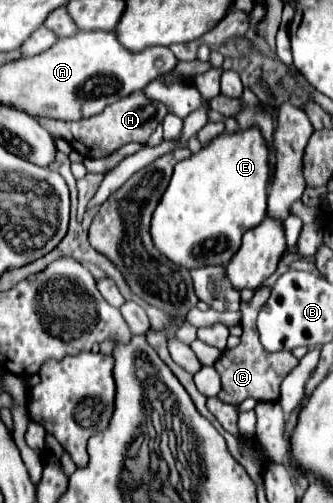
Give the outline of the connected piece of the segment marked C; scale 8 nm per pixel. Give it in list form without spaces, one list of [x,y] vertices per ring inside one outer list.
[[[260,286],[254,292],[254,298],[250,302],[240,304],[240,312],[242,312],[240,326],[244,330],[244,334],[240,338],[240,344],[236,348],[232,348],[232,350],[224,350],[220,354],[220,358],[216,360],[216,364],[214,364],[216,372],[222,378],[222,390],[220,390],[218,398],[222,402],[226,402],[226,404],[240,404],[246,398],[254,398],[258,402],[276,402],[278,396],[280,396],[282,380],[290,374],[290,370],[294,366],[298,366],[298,358],[292,352],[282,350],[282,352],[272,352],[270,354],[270,352],[264,350],[264,346],[258,340],[256,316],[260,312],[260,308],[264,306],[264,302],[268,300],[268,296],[270,296],[270,288]]]

